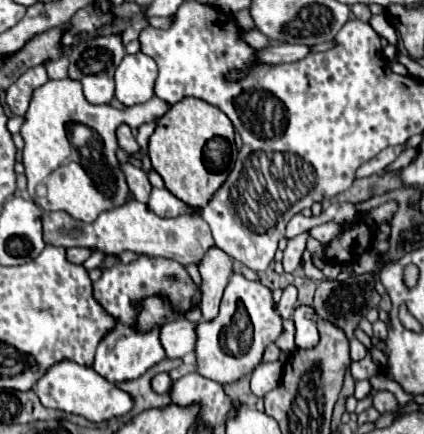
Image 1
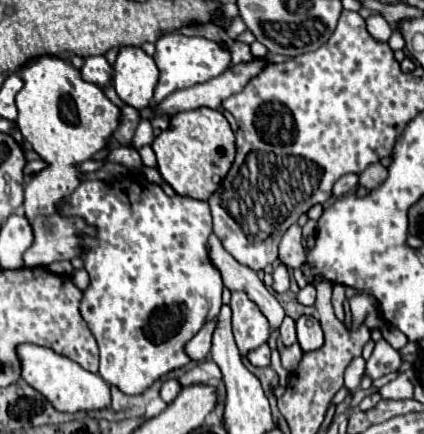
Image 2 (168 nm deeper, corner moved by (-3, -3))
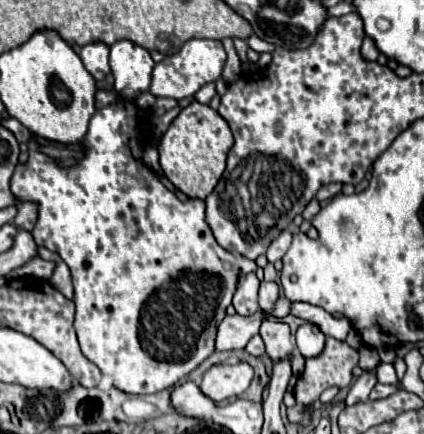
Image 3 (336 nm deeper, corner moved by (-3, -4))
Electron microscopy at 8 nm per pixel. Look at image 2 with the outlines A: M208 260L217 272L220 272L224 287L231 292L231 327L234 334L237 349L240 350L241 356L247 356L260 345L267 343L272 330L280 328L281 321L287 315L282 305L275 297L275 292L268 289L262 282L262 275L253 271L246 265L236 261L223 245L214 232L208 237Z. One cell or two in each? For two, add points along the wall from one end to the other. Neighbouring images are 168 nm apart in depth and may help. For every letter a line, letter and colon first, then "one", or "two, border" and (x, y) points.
A: two, border (231, 292), (242, 290), (258, 306), (267, 319), (271, 330)

